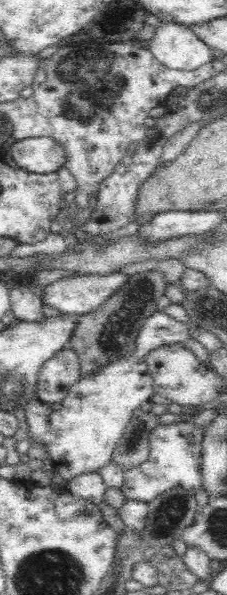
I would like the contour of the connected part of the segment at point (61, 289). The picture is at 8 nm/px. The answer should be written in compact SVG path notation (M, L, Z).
M120 271L106 276L66 276L43 288L42 301L65 315L79 317L98 310L127 280Z

